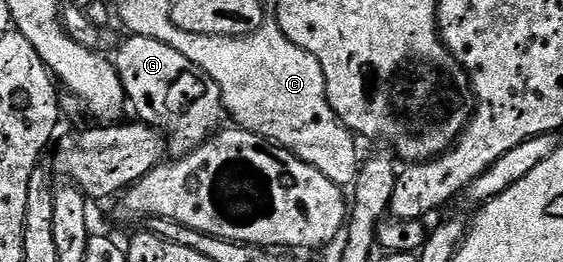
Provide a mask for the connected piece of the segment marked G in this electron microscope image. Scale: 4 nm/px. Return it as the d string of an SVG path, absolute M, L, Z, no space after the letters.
M130 35L127 38L117 46L112 60L124 83L126 100L132 106L132 113L134 109L138 116L135 118L141 124L151 125L165 134L169 152L175 158L193 153L209 141L223 124L224 106L220 87L203 69L196 67L192 59L184 59L176 47L168 47L168 43L147 37Z

